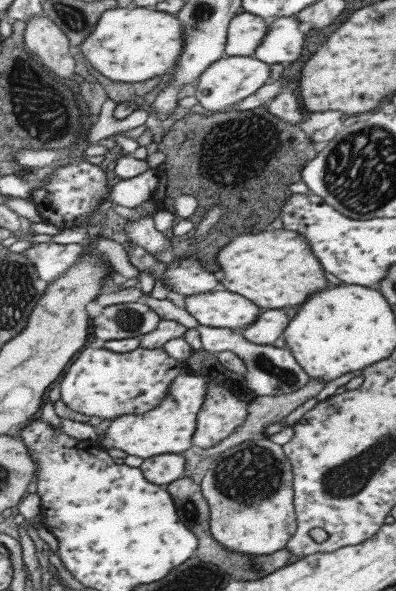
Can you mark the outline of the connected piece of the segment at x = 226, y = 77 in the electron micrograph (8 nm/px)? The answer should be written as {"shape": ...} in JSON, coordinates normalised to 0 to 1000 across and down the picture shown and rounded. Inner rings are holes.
{"shape":[[[563,95],[520,113],[520,118],[497,130],[490,164],[515,186],[561,190],[641,157],[677,134],[679,125],[677,108],[652,103],[639,95]]]}

